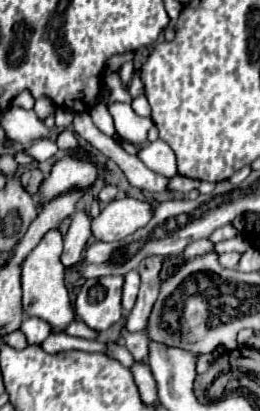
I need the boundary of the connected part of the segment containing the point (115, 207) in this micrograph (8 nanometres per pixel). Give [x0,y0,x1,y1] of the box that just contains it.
[91,197,151,241]

